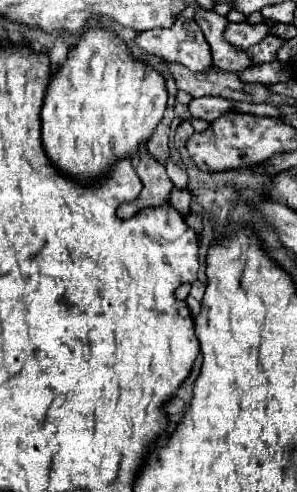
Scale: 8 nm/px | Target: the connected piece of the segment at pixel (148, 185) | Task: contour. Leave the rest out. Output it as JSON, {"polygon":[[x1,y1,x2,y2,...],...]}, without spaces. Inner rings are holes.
{"polygon":[[139,153,137,175,143,183,143,191,137,197,137,201,124,203,119,207,117,215,122,219,132,217,138,212,138,209,143,209,143,207,157,207,157,205,163,205,169,201,169,193,173,189,173,183,165,173,163,163,159,163,149,153]]}

